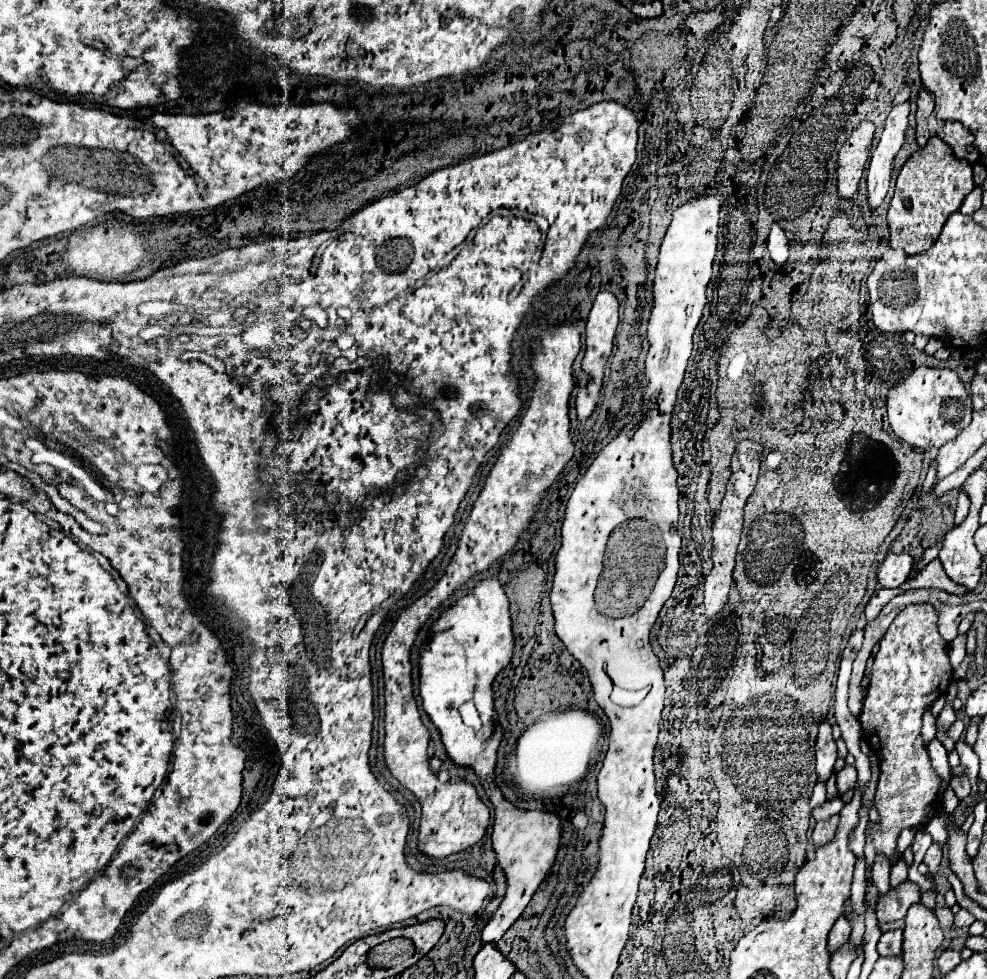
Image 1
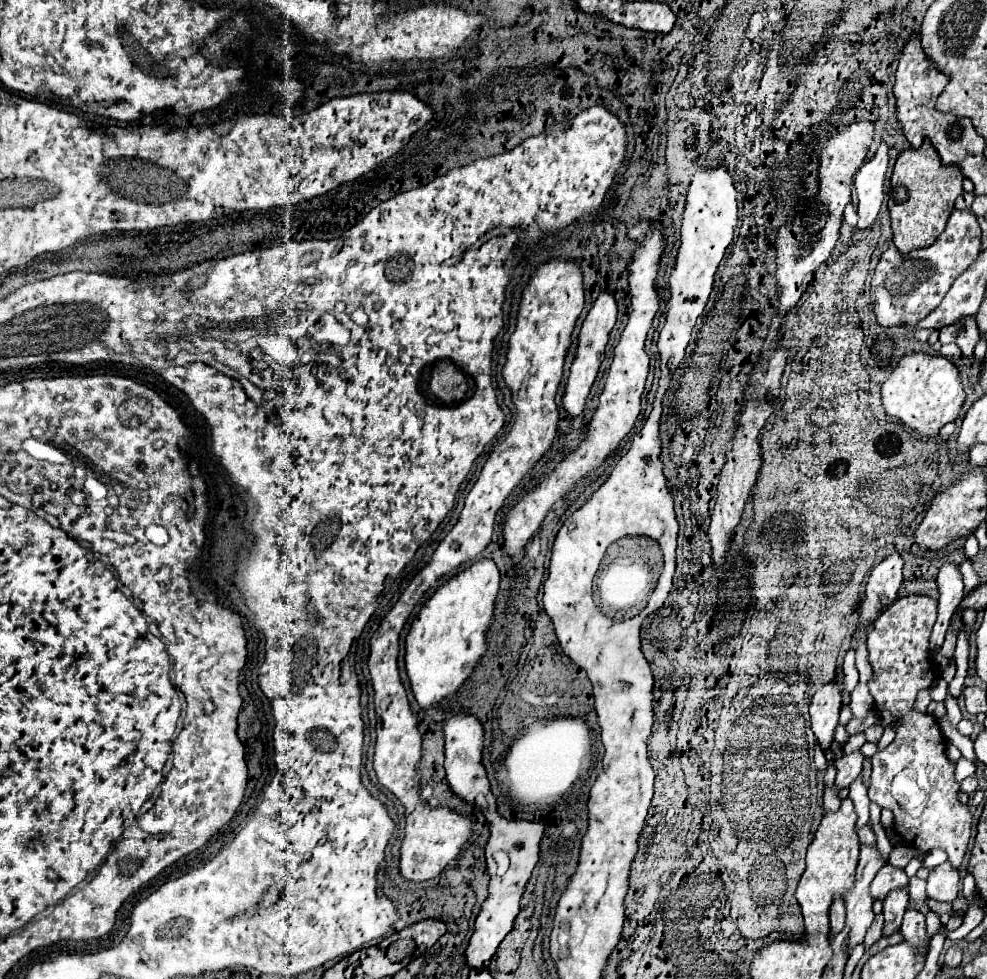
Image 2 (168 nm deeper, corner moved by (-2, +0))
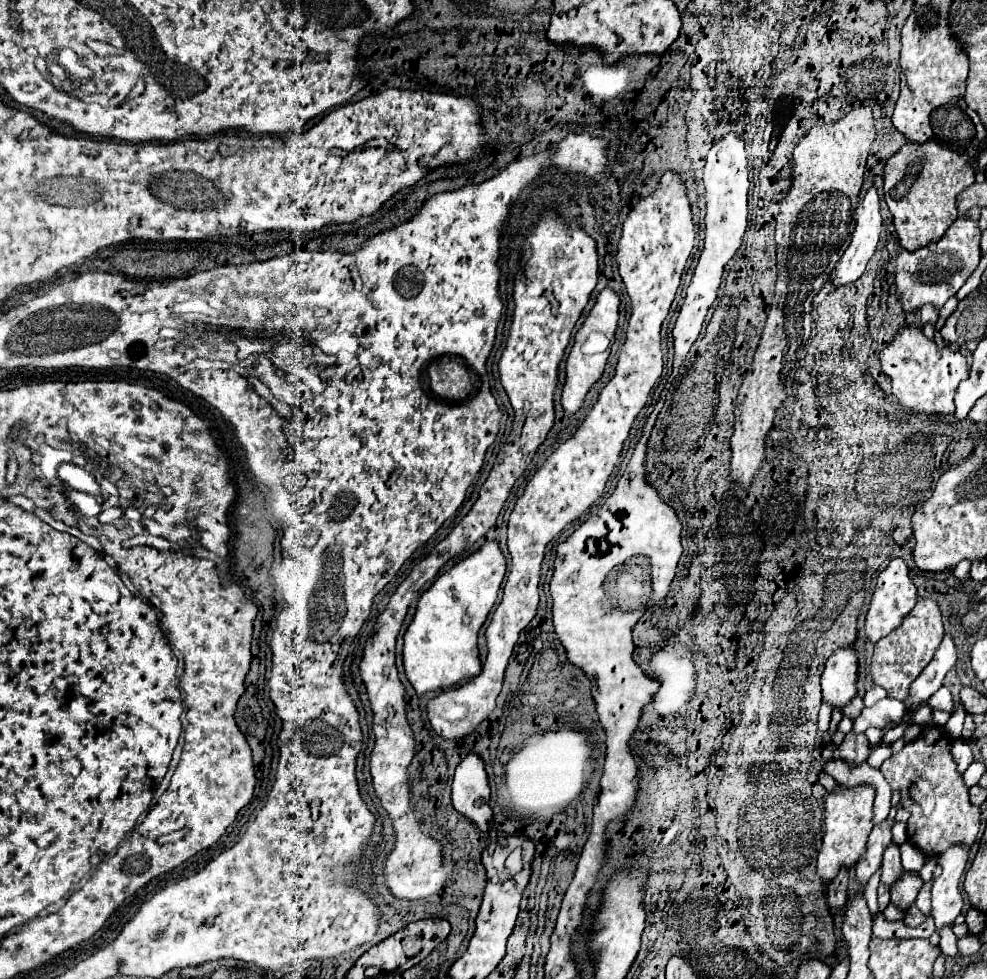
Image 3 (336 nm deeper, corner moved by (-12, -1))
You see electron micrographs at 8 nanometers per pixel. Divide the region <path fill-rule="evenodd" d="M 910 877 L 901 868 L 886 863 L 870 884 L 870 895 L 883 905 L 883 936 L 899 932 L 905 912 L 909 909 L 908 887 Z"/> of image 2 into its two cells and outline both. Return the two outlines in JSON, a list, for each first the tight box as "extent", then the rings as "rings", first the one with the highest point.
[{"extent":[870,863,910,903],"rings":[[[886,863],[880,868],[870,884],[870,895],[874,901],[883,903],[887,895],[897,889],[908,889],[910,877],[901,868]]]},{"extent":[882,889,909,936],"rings":[[[897,889],[887,895],[882,903],[884,917],[883,936],[891,936],[899,932],[905,912],[909,909],[908,889]]]}]

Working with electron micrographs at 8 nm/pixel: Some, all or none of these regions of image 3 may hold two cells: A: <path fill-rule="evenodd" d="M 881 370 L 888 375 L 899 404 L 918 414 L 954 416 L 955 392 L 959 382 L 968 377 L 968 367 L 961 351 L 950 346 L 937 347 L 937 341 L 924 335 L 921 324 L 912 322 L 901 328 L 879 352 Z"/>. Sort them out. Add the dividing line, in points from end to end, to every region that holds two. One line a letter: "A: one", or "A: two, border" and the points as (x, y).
A: one

